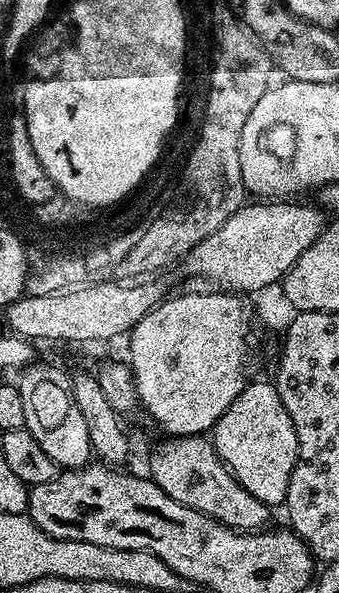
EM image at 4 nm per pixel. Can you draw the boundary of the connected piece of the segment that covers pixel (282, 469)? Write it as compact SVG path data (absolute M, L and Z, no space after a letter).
M250 380L212 429L212 441L220 460L234 473L241 486L266 506L285 503L294 465L298 463L298 441L292 416L280 400L273 381Z

